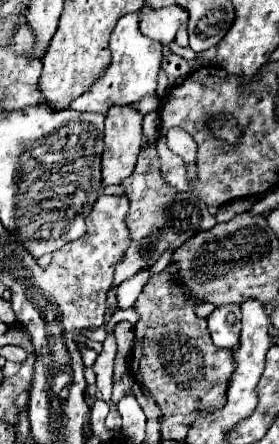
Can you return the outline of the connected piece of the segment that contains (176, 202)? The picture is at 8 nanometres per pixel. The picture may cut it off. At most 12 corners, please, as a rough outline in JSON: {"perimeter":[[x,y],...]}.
{"perimeter":[[154,143],[122,185],[130,245],[112,287],[216,225],[164,181]]}

